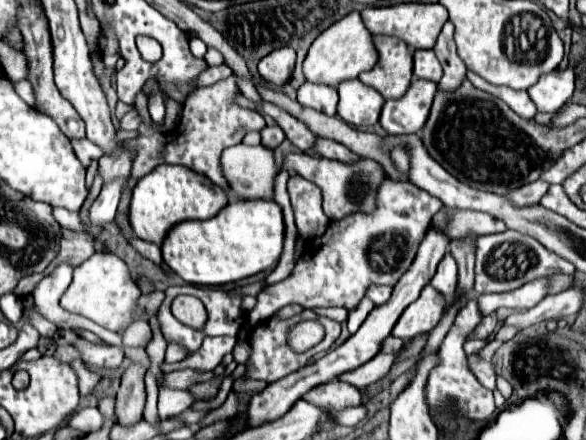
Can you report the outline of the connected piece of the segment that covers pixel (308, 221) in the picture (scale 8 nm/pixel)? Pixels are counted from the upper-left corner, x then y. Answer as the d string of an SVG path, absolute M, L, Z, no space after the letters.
M291 176L287 182L287 192L299 234L303 238L321 236L329 226L329 218L323 216L321 208L321 188L303 176Z

